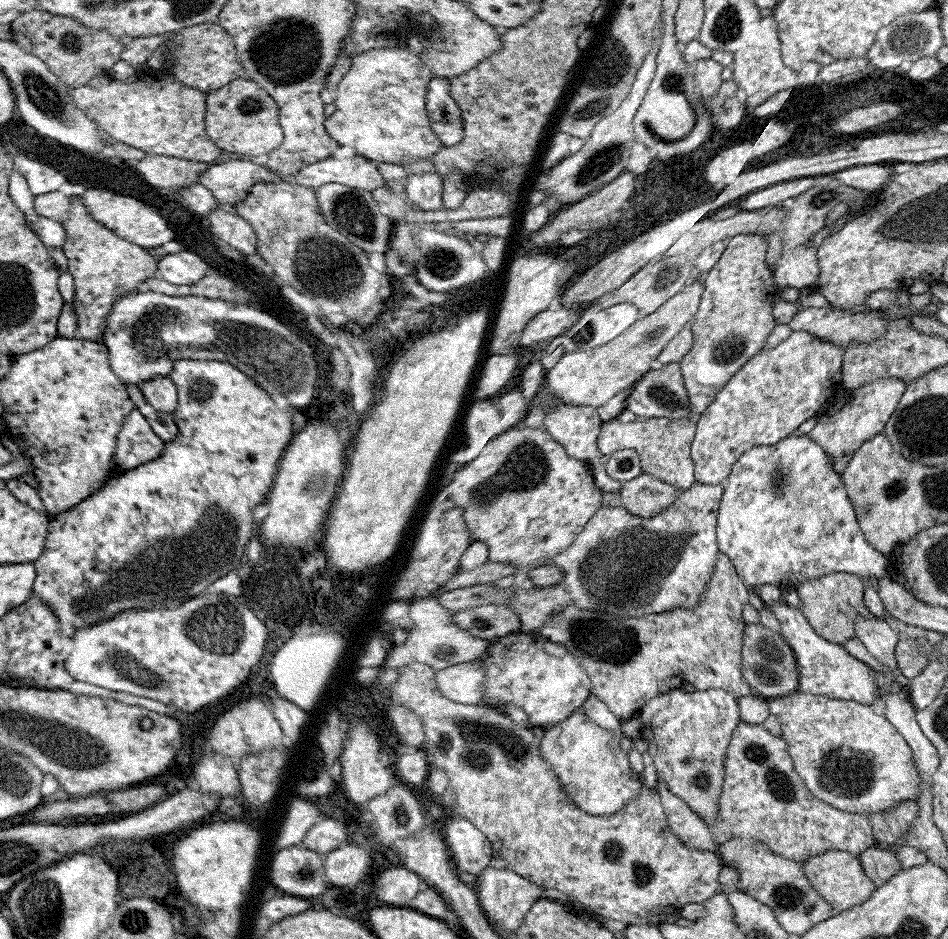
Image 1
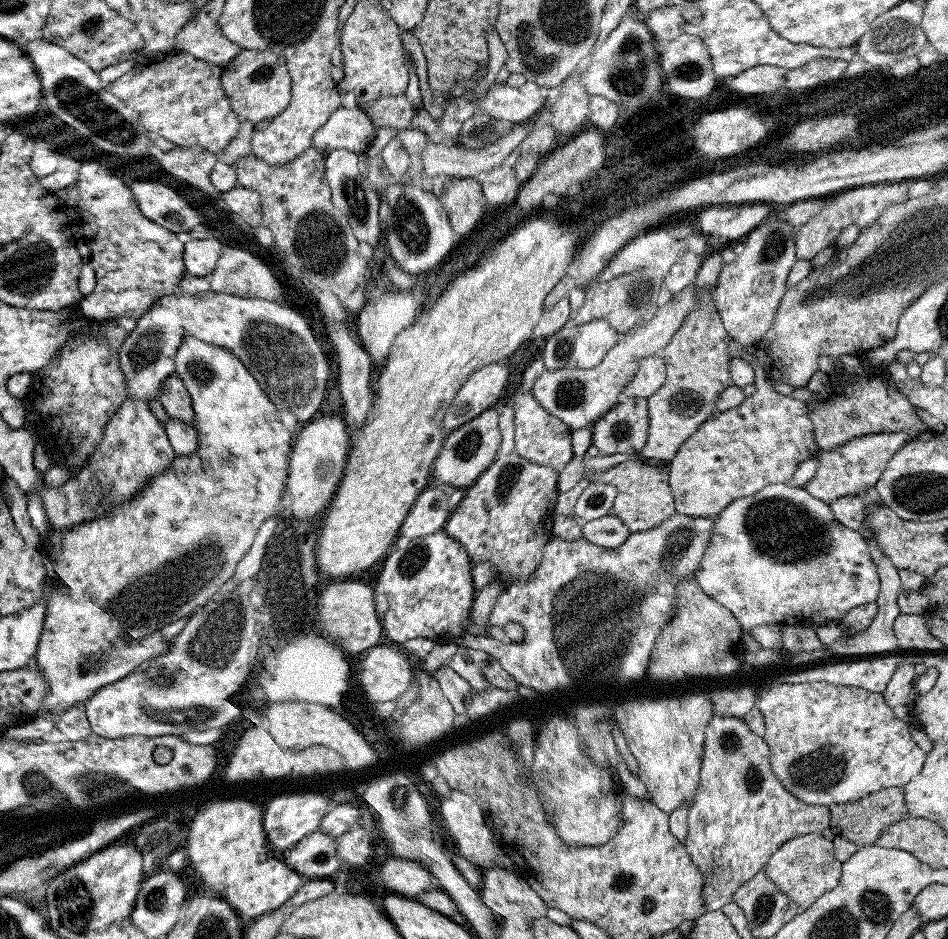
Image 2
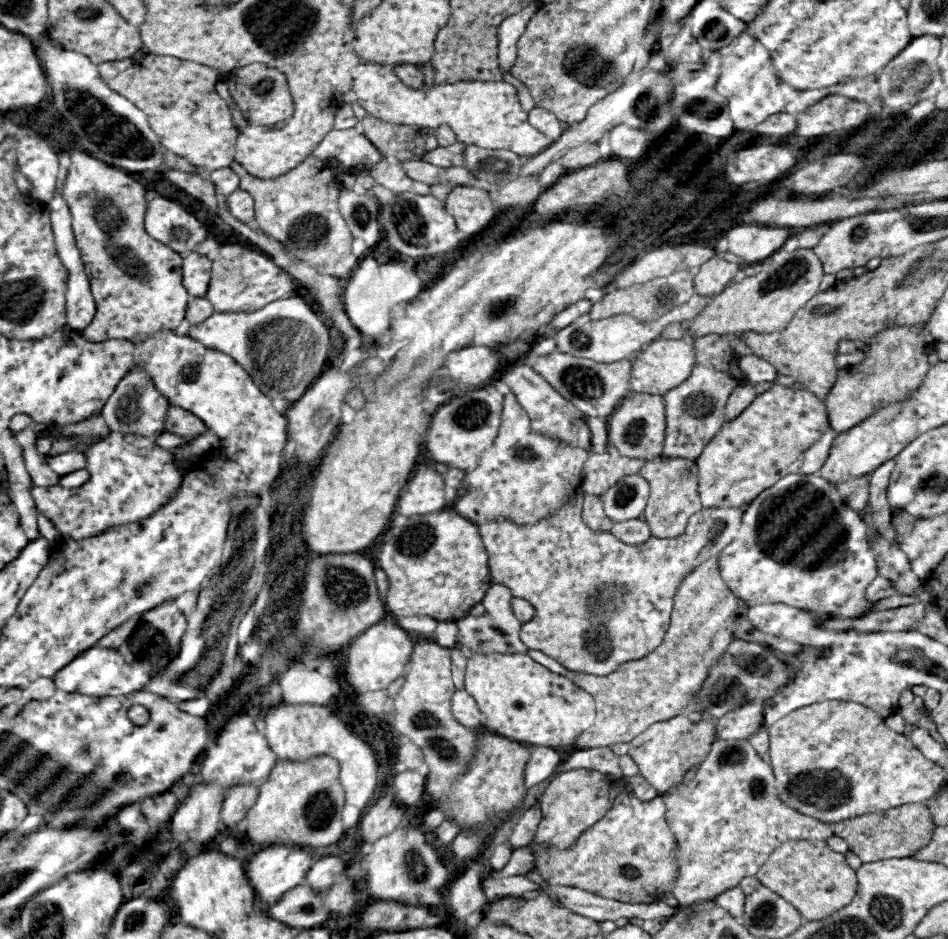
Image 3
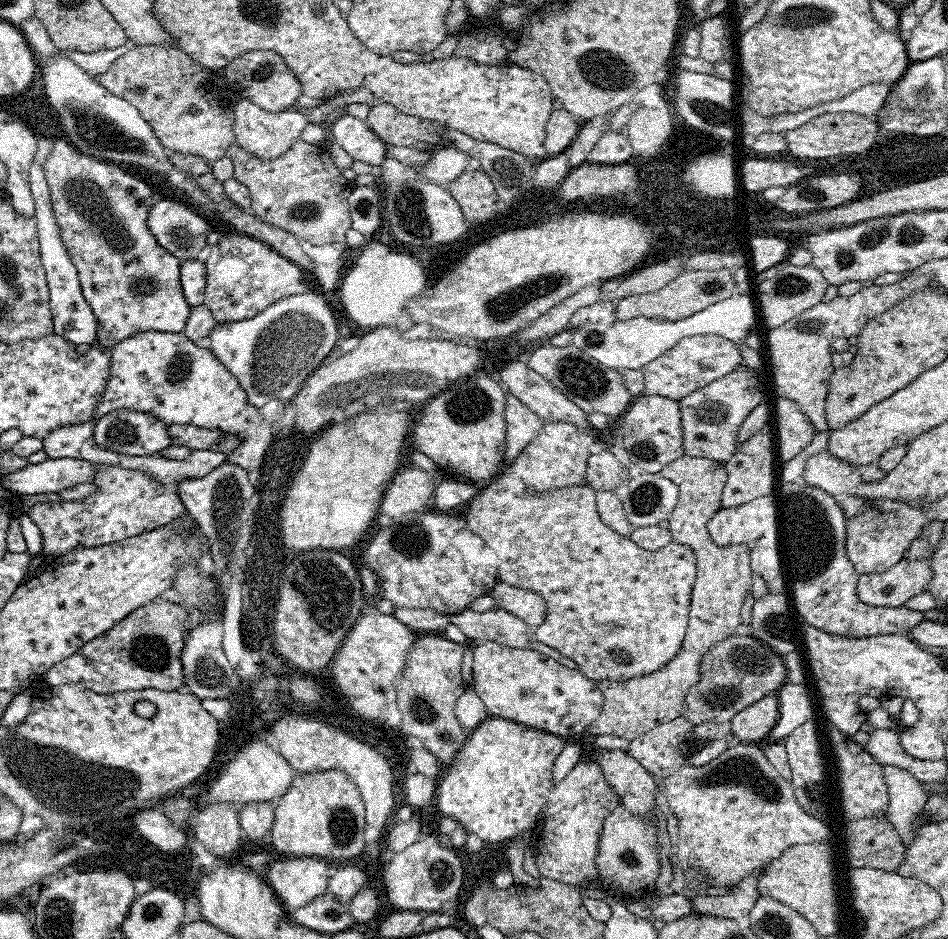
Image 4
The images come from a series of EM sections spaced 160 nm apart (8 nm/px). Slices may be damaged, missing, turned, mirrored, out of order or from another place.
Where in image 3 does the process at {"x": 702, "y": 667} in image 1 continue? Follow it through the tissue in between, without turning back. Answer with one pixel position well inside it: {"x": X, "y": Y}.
{"x": 664, "y": 685}

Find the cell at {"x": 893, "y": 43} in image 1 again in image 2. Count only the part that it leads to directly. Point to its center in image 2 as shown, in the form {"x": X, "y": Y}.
{"x": 899, "y": 29}

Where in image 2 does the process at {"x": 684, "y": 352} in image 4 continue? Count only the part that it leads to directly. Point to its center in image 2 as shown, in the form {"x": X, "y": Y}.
{"x": 651, "y": 374}

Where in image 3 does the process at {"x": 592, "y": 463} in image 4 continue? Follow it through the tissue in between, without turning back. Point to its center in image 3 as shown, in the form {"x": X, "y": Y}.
{"x": 600, "y": 471}

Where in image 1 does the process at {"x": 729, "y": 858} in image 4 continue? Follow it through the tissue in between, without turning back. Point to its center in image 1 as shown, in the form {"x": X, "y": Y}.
{"x": 764, "y": 800}

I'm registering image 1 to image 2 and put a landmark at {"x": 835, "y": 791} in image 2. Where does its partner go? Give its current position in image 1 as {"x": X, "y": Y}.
{"x": 858, "y": 808}

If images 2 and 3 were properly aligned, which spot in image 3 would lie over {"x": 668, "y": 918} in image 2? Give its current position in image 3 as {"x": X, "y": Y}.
{"x": 664, "y": 890}

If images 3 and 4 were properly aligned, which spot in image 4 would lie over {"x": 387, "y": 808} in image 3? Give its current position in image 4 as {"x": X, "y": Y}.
{"x": 413, "y": 807}

